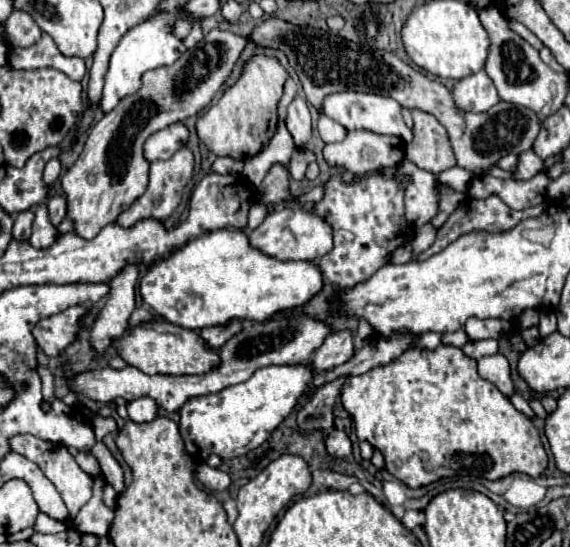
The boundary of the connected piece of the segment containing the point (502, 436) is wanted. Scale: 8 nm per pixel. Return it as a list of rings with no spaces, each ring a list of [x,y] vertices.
[[[443,346],[443,348],[435,348],[435,350],[411,348],[405,354],[401,354],[399,358],[395,358],[393,362],[389,362],[389,366],[377,366],[361,376],[349,376],[343,390],[341,390],[341,402],[343,402],[343,408],[351,414],[353,422],[355,422],[357,438],[367,440],[371,446],[375,446],[385,456],[387,470],[395,478],[399,478],[403,484],[407,484],[409,488],[421,488],[421,486],[427,486],[431,482],[437,482],[441,478],[451,478],[451,476],[479,476],[479,478],[487,478],[487,480],[499,480],[499,478],[505,478],[513,472],[521,472],[531,478],[537,478],[547,468],[547,454],[545,454],[545,448],[541,444],[535,424],[523,412],[519,412],[509,402],[509,398],[505,398],[499,392],[499,388],[493,382],[481,378],[477,374],[477,362],[473,358],[467,358],[461,352],[461,348],[455,348],[455,346]]]

